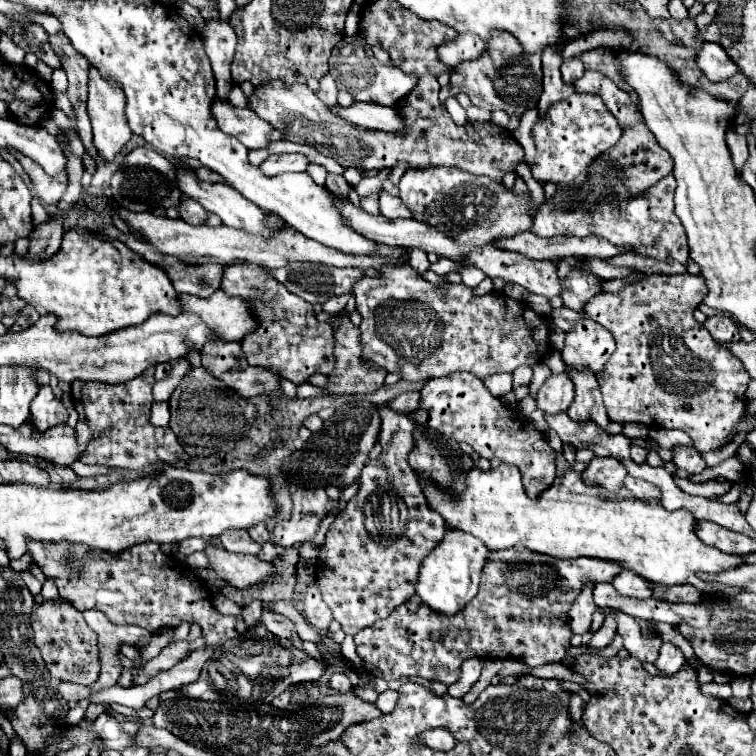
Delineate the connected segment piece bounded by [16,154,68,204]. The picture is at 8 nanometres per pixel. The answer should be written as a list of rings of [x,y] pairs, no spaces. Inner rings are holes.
[[[16,154],[16,158],[20,160],[20,164],[24,166],[26,174],[30,176],[30,180],[34,184],[34,194],[44,204],[58,204],[58,200],[62,198],[62,194],[64,194],[64,190],[68,186],[68,180],[64,176],[58,176],[58,178],[46,176],[46,172],[38,164],[34,164],[30,158],[26,158],[26,156]]]

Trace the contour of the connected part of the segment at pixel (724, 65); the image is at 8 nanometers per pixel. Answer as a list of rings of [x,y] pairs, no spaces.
[[[706,42],[702,52],[696,56],[696,62],[712,82],[724,82],[740,74],[740,68],[736,68],[736,64],[728,60],[724,48],[720,48],[720,44],[716,42]]]

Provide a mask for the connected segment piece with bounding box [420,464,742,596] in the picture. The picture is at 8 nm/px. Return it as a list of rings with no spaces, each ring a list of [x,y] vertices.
[[[500,464],[498,470],[488,470],[488,472],[484,472],[480,468],[472,468],[472,472],[468,472],[468,476],[466,476],[466,490],[462,494],[440,492],[440,488],[432,488],[432,484],[428,484],[428,480],[420,480],[420,486],[424,488],[424,496],[430,504],[430,508],[444,518],[446,530],[468,532],[468,534],[480,538],[488,546],[488,550],[504,550],[504,548],[512,548],[512,546],[520,544],[532,552],[546,554],[546,556],[560,558],[560,560],[594,556],[594,558],[618,560],[620,564],[624,564],[626,570],[632,570],[652,582],[660,582],[666,586],[692,584],[698,590],[702,590],[704,594],[708,594],[710,590],[720,590],[726,596],[736,596],[742,592],[738,588],[702,582],[696,578],[696,572],[720,572],[720,570],[736,568],[736,566],[740,566],[740,558],[728,556],[728,554],[720,552],[718,548],[704,546],[700,540],[696,540],[696,534],[694,534],[696,520],[692,518],[690,512],[686,512],[686,510],[668,512],[658,502],[646,504],[636,498],[604,500],[598,496],[596,488],[590,488],[582,482],[578,472],[566,472],[562,476],[556,476],[554,484],[548,490],[540,492],[538,498],[528,496],[520,470],[516,466],[508,466],[508,464]]]

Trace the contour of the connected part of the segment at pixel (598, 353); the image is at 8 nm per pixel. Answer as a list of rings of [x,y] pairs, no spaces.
[[[580,320],[574,330],[566,334],[566,346],[562,350],[562,360],[572,370],[590,370],[598,374],[612,356],[616,344],[612,334],[596,324],[594,320]]]

